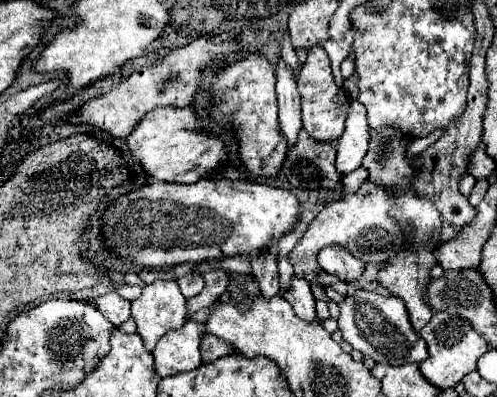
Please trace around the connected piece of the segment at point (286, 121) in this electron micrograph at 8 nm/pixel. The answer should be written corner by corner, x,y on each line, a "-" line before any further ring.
279,59
275,65
277,75
277,107
279,107
279,127
285,135
289,149
293,147
297,133
301,129
301,105
299,105
299,91
297,91
297,77
295,71

